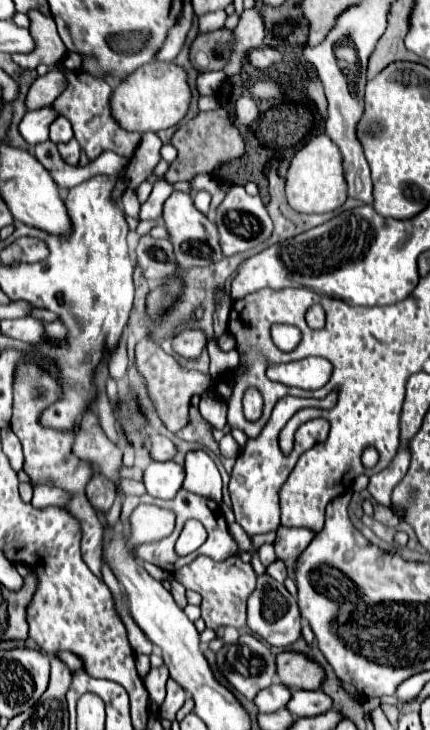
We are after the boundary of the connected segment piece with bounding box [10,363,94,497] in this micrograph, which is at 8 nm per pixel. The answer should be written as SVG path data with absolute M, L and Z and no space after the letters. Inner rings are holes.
M20 363L16 371L16 383L14 383L14 415L10 420L10 427L24 451L24 471L32 479L34 485L50 485L50 487L60 487L66 493L78 495L90 481L94 469L88 461L80 461L78 457L72 455L72 443L74 443L74 433L68 431L56 431L56 429L46 429L38 425L38 415L42 409L52 405L56 401L58 385L52 381L50 375L42 373L36 365L32 363Z

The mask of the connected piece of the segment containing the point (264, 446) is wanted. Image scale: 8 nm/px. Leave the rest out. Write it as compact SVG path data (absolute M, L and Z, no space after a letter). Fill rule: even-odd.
M332 391L324 399L300 399L300 397L284 397L276 403L270 421L262 429L262 433L256 439L250 439L246 447L242 449L240 457L236 459L234 471L230 475L230 499L232 499L232 509L236 515L236 521L242 525L242 529L248 535L258 535L258 533L268 533L276 531L280 527L280 509L278 509L278 491L282 483L288 479L290 471L294 469L298 457L314 447L316 443L324 441L328 437L330 423L326 419L312 419L304 425L298 427L296 431L296 441L294 441L294 451L290 455L282 455L278 447L278 433L286 425L286 421L300 409L304 407L320 407L320 409L332 409L338 401L338 393Z

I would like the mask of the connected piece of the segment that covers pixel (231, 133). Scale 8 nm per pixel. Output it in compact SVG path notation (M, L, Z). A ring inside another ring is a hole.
M226 109L198 113L194 119L182 123L172 135L172 145L178 149L178 157L170 163L170 169L164 175L168 183L188 181L196 173L212 173L218 165L244 155L244 141Z

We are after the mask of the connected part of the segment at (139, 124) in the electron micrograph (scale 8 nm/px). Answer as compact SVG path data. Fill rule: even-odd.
M152 61L128 75L128 79L122 79L118 85L114 85L114 93L110 99L112 113L116 115L116 121L124 125L128 131L160 131L166 127L176 125L188 111L190 105L190 87L186 81L186 71L180 69L174 63L162 63Z

